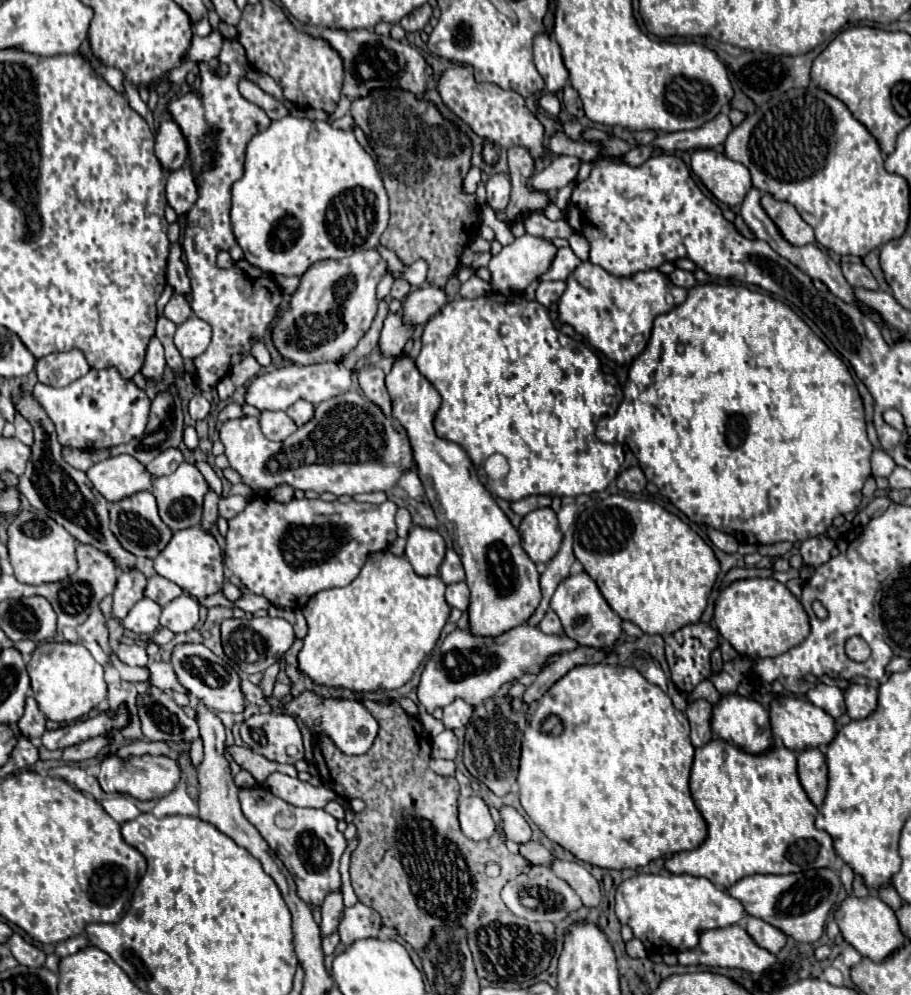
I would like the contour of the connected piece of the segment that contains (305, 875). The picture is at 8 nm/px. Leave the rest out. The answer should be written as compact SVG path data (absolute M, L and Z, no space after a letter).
M266 786L242 788L240 804L244 816L256 826L262 838L270 844L270 848L284 862L288 872L294 876L298 886L298 896L306 904L320 906L330 892L340 892L340 858L346 850L346 838L338 830L338 822L334 816L324 812L322 808L298 808L280 798L276 798Z

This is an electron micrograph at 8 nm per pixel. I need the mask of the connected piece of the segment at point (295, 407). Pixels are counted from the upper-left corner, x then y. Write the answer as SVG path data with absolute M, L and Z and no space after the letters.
M298 400L298 404L292 404L292 406L286 410L286 414L288 414L298 426L304 426L304 424L310 422L312 416L314 416L314 404L310 404L310 402L306 402L306 400Z

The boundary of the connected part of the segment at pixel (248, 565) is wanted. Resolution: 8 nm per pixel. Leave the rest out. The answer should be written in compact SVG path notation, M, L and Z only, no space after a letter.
M268 496L254 498L238 516L228 520L224 562L228 570L248 586L250 592L268 598L274 606L304 608L310 596L328 588L348 586L360 574L368 554L386 550L396 540L396 504L390 500L378 506L350 502L348 514L336 514L337 512L338 501L327 502L305 497L280 504Z

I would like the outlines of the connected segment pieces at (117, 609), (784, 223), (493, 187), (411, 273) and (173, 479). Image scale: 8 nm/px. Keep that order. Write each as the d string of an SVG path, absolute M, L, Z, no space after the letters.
M140 568L132 570L120 570L118 572L118 584L114 592L114 606L112 606L112 616L124 618L130 608L142 600L144 590L146 590L146 576L142 574Z
M764 192L762 194L762 206L790 244L804 246L804 244L814 242L812 226L802 220L802 216L798 214L798 210L792 204L788 204L784 200L776 200L772 194Z
M494 174L488 178L486 182L486 202L498 212L502 208L506 208L508 200L510 200L510 178L508 174Z
M416 260L404 272L394 272L394 278L404 278L412 286L420 286L426 282L426 272L428 272L428 264L424 260Z
M180 464L174 474L156 478L152 486L152 494L156 496L156 502L158 502L158 514L172 532L182 530L182 528L192 528L202 522L202 506L204 506L204 496L208 490L210 486L206 478L194 464Z

